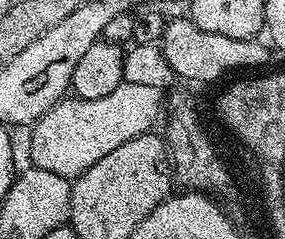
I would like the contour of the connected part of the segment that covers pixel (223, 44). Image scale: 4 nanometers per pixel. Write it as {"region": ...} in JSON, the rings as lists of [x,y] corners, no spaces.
{"region":[[[185,16],[167,20],[164,27],[164,35],[160,42],[161,51],[168,61],[168,65],[174,72],[175,78],[183,81],[194,80],[197,82],[211,83],[217,77],[225,75],[229,69],[254,69],[257,65],[262,65],[266,61],[267,46],[261,45],[261,40],[249,37],[248,39],[228,39],[228,35],[216,35],[212,31],[204,31],[196,27],[196,23]]]}

